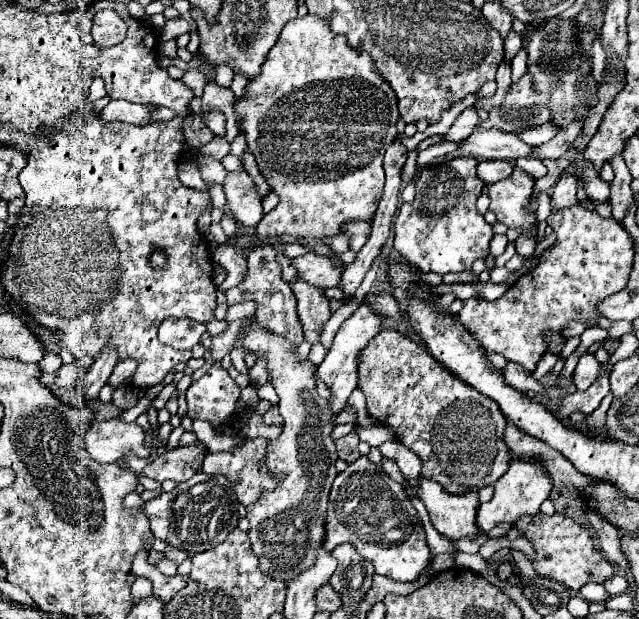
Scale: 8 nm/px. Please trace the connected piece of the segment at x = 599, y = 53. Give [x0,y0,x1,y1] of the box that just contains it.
[591,35,606,84]

